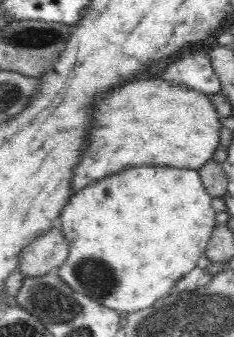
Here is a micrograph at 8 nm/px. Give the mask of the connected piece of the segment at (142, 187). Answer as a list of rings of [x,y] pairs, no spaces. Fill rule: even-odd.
[[[140,166],[140,168],[130,168],[126,172],[114,174],[110,178],[104,178],[102,182],[96,182],[88,186],[86,190],[80,190],[70,197],[68,204],[61,214],[63,236],[69,242],[69,256],[58,268],[59,277],[67,286],[88,298],[94,299],[98,304],[107,306],[112,310],[120,312],[138,312],[150,308],[160,298],[172,294],[178,282],[185,278],[198,265],[200,258],[207,252],[207,245],[212,232],[216,226],[216,212],[212,208],[212,196],[205,189],[201,181],[200,173],[190,168],[170,168],[169,166]]]

